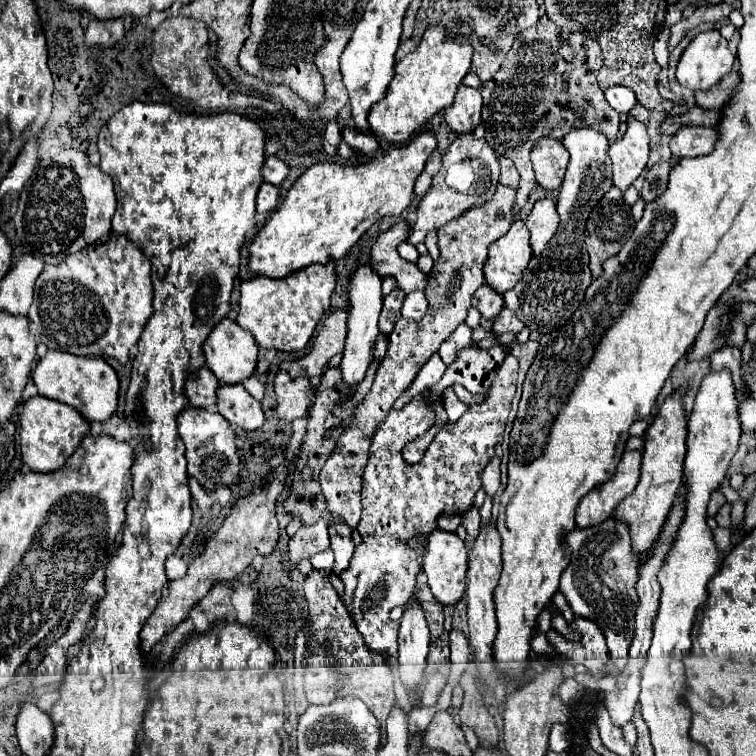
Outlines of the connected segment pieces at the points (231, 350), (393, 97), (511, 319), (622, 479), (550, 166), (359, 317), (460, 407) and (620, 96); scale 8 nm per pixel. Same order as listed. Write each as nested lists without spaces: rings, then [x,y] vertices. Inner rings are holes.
[[[225,317],[203,343],[207,367],[221,383],[241,383],[257,365],[257,343],[251,333]]]
[[[429,25],[419,47],[395,63],[395,77],[383,101],[369,113],[371,133],[387,139],[389,143],[405,143],[441,109],[449,107],[455,99],[457,87],[469,73],[473,47],[467,39],[449,39],[441,25]]]
[[[503,309],[497,319],[493,319],[493,325],[491,325],[491,333],[497,337],[497,335],[503,335],[503,333],[519,333],[525,325],[515,317],[515,313],[511,309]]]
[[[625,451],[615,475],[589,491],[577,505],[577,527],[593,527],[609,519],[615,507],[637,487],[641,475],[641,451]]]
[[[553,137],[539,139],[531,151],[531,161],[537,183],[547,191],[557,191],[569,163],[569,151],[563,147],[563,143]]]
[[[371,263],[359,265],[347,285],[347,299],[349,299],[349,317],[347,317],[347,339],[345,339],[345,351],[343,351],[343,361],[341,361],[341,371],[343,379],[349,385],[361,383],[363,375],[369,367],[369,363],[375,359],[375,339],[379,335],[379,313],[383,307],[383,293],[381,293],[381,277],[375,273]]]
[[[447,387],[445,393],[443,393],[443,397],[445,397],[445,411],[449,415],[449,421],[459,419],[467,411],[468,406],[457,399],[457,395],[453,393],[453,387]]]
[[[615,85],[615,87],[605,89],[605,99],[617,113],[629,113],[637,103],[635,93],[623,85]]]

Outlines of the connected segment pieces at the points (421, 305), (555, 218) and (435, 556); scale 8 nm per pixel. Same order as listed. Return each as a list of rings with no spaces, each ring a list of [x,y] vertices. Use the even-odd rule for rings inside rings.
[[[423,291],[405,295],[405,301],[403,301],[403,317],[405,319],[421,319],[425,315],[425,309],[427,309],[427,301],[425,301]]]
[[[549,197],[537,199],[525,223],[531,231],[533,253],[539,255],[559,227],[559,215],[557,215],[557,209],[555,209],[555,201],[549,199]]]
[[[435,529],[429,539],[431,541],[427,541],[427,553],[423,557],[423,571],[429,579],[429,589],[437,603],[455,605],[457,601],[461,601],[467,589],[467,547],[455,533],[447,533],[441,529]]]

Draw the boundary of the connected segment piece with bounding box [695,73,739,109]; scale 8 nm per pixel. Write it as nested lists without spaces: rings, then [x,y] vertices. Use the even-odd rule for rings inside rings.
[[[729,73],[715,87],[707,91],[695,91],[695,105],[701,109],[721,109],[727,103],[727,97],[731,97],[731,87],[737,81],[739,81],[739,75]]]

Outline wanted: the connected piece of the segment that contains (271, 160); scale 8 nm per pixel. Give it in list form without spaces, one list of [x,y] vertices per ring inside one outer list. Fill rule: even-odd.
[[[267,157],[263,175],[265,175],[265,181],[269,181],[273,185],[281,185],[281,181],[289,175],[289,165],[277,157]]]

